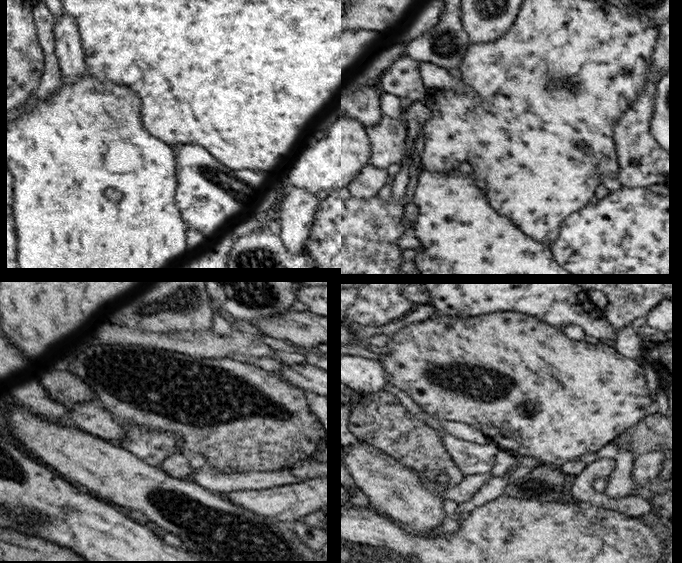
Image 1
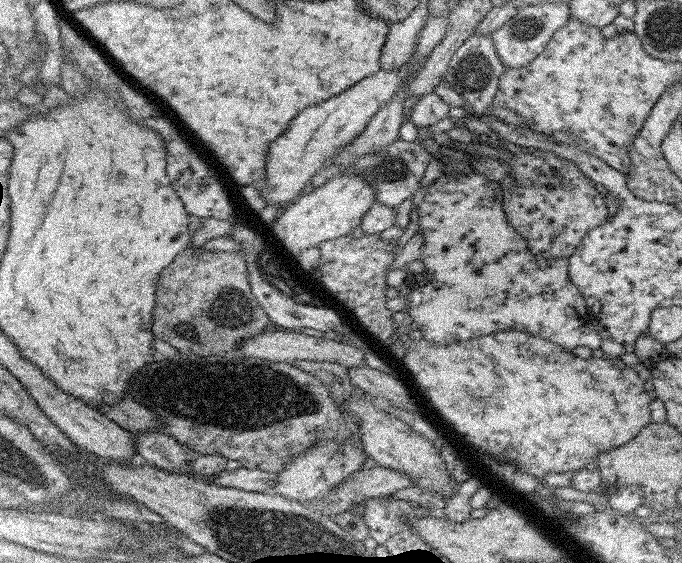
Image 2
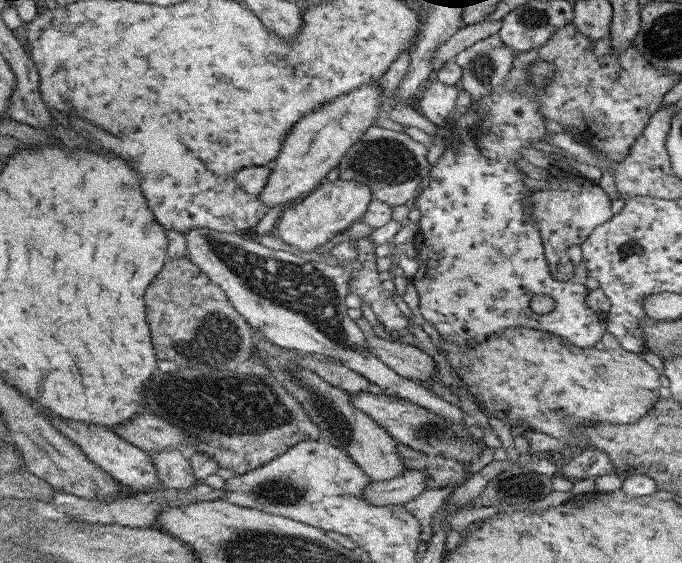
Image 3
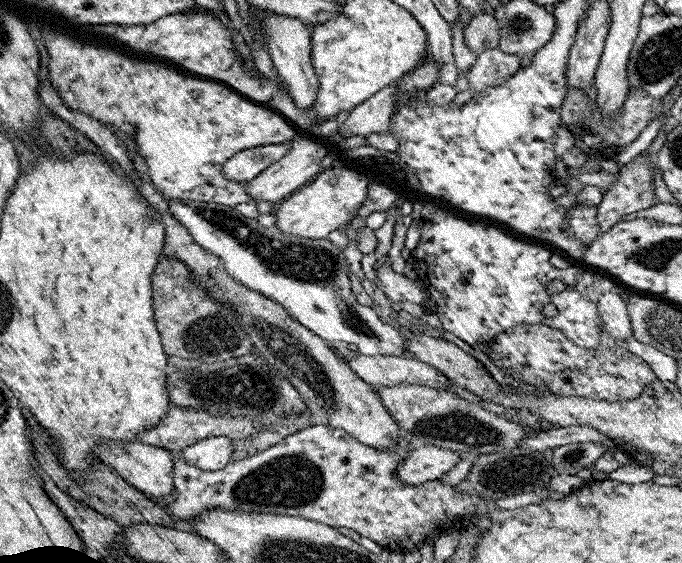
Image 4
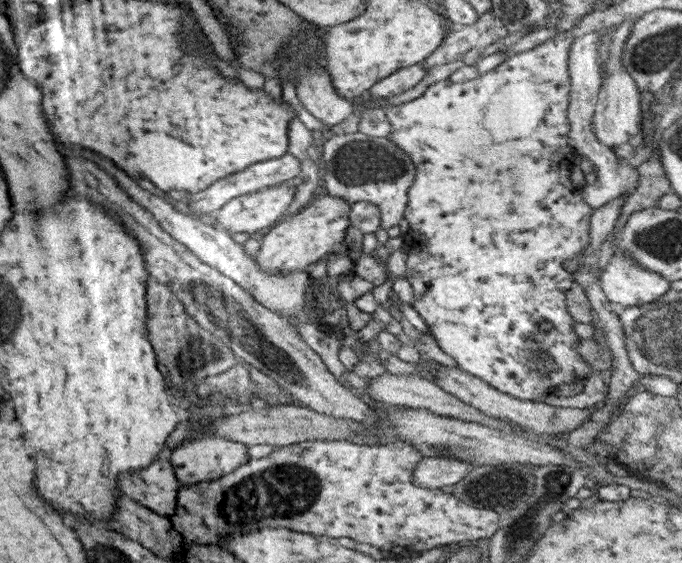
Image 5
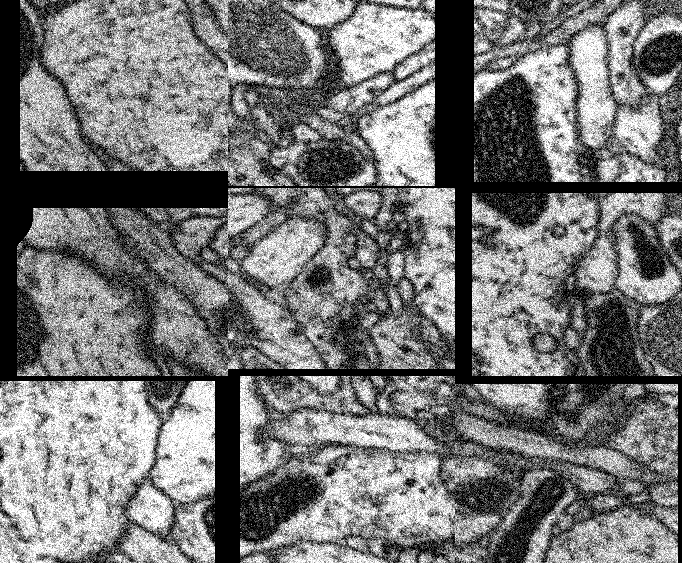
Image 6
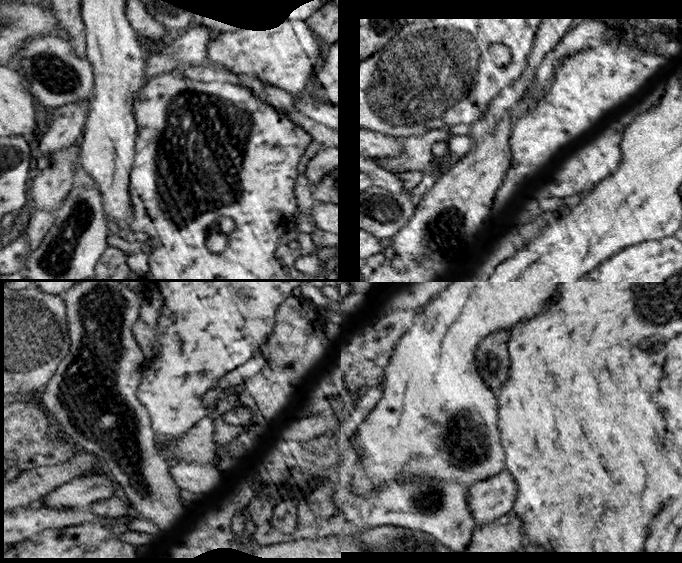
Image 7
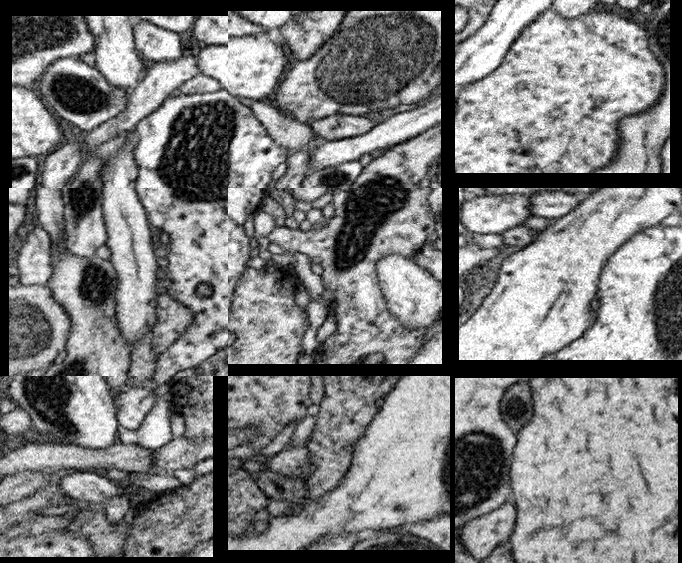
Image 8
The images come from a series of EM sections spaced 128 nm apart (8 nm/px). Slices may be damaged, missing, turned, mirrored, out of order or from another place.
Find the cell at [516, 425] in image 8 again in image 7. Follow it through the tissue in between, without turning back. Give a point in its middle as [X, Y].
[493, 356]

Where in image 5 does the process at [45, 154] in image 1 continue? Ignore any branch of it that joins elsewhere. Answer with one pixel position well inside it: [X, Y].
[56, 309]

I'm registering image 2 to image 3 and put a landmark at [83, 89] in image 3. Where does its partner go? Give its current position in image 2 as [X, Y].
[98, 75]

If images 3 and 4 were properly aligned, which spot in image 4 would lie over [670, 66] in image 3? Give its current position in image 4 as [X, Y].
[665, 79]

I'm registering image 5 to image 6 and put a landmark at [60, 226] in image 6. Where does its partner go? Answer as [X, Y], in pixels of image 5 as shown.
[44, 206]

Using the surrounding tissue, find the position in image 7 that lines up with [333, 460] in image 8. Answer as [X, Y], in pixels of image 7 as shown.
[320, 447]

